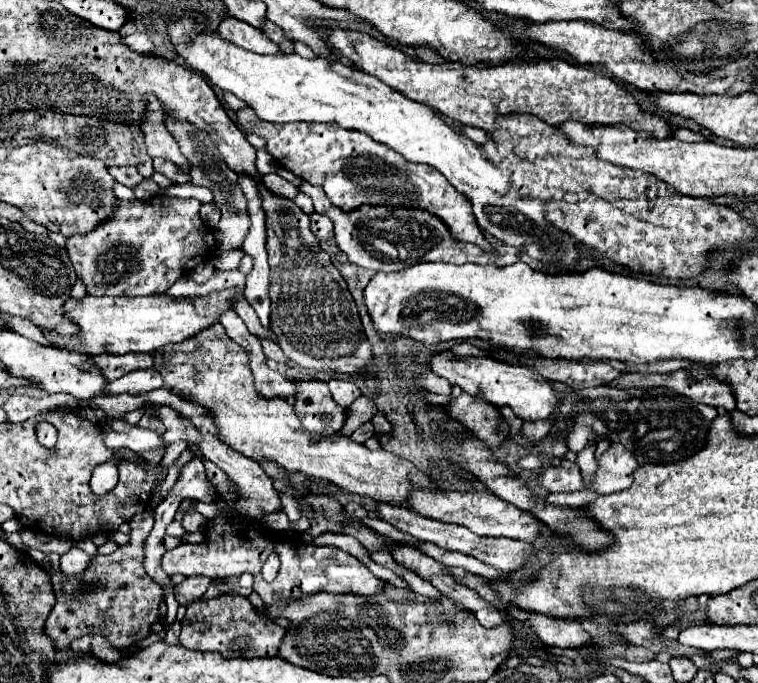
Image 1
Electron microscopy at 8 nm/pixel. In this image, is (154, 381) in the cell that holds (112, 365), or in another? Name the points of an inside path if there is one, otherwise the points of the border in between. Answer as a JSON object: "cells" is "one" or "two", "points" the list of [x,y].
{"cells":"two","points":[[106,383],[114,382],[115,380],[122,378],[125,374],[140,369],[147,369],[153,367]]}

